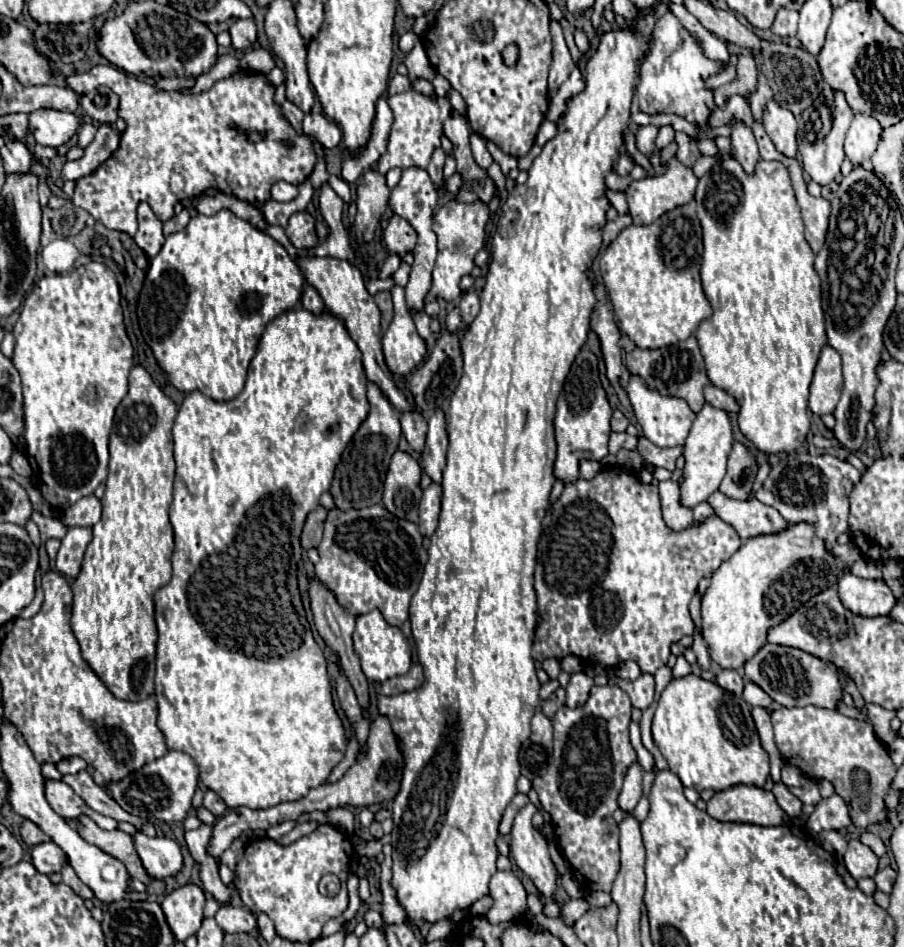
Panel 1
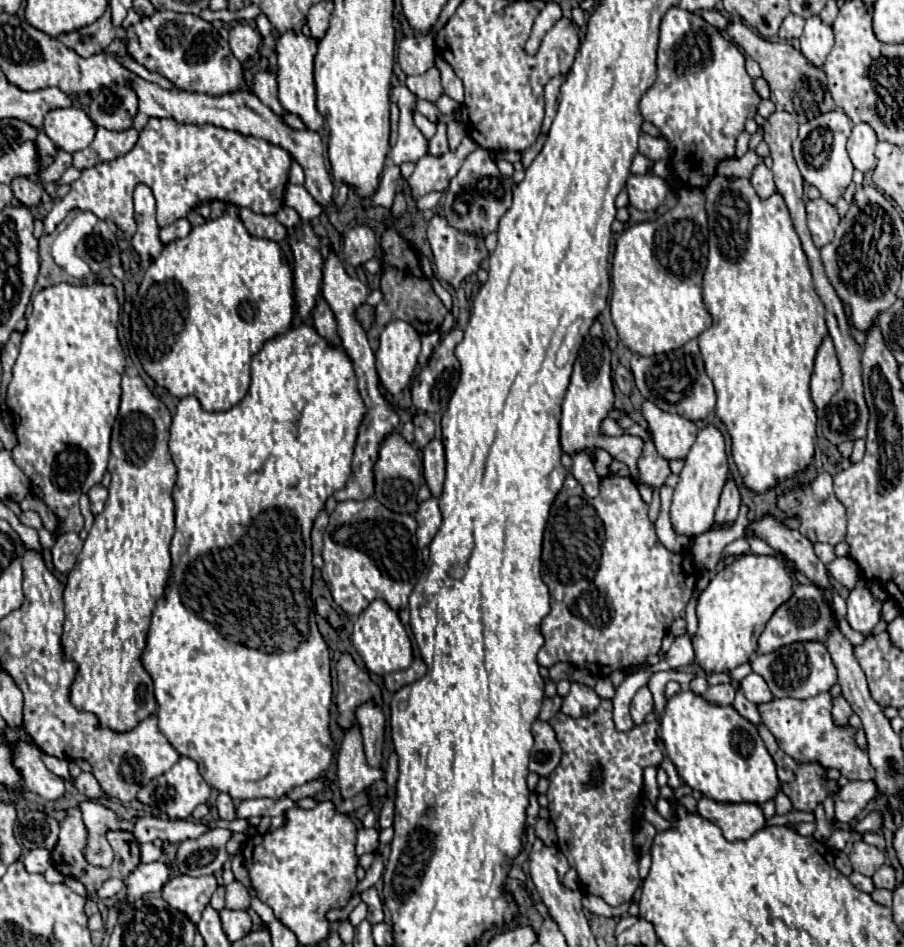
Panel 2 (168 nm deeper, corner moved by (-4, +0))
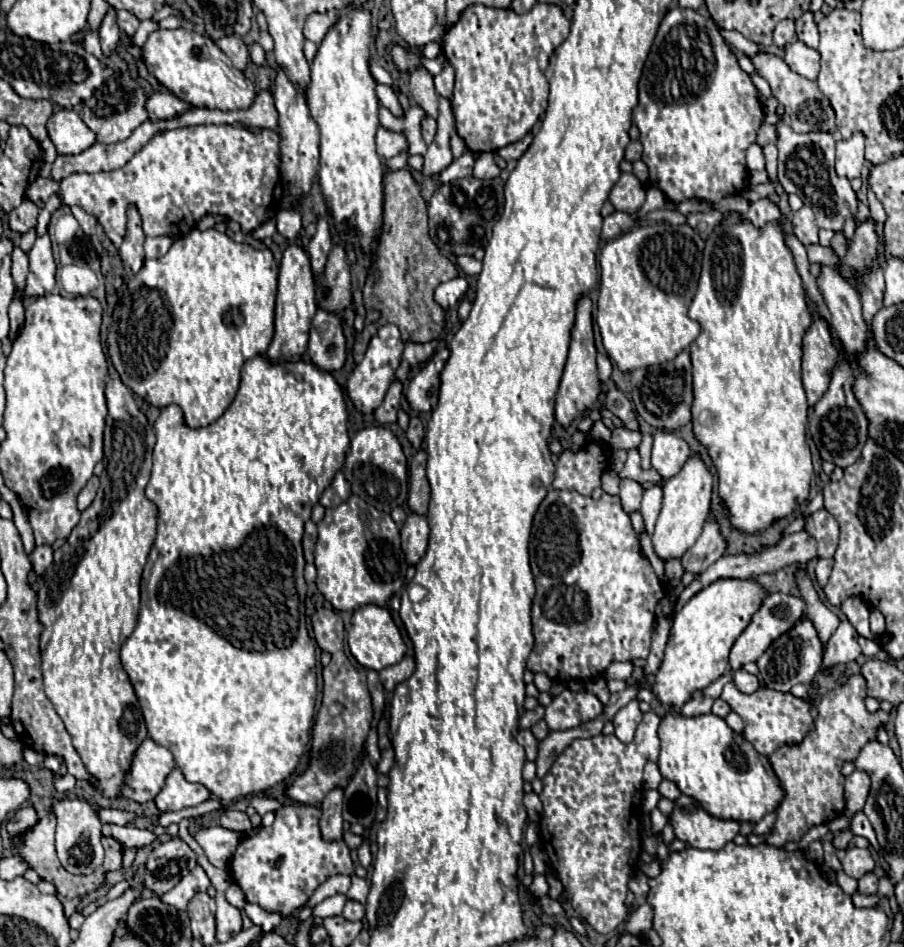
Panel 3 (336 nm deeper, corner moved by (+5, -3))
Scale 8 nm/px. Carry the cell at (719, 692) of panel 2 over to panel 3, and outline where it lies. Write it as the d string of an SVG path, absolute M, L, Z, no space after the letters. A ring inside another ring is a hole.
M694 696L680 708L680 714L684 714L684 716L708 714L712 710L712 702L714 702L714 698L710 698L710 696Z

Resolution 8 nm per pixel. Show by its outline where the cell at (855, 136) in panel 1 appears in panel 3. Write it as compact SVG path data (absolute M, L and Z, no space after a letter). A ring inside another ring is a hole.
M860 132L852 134L848 140L838 140L836 144L836 172L848 180L858 178L864 166L864 136Z

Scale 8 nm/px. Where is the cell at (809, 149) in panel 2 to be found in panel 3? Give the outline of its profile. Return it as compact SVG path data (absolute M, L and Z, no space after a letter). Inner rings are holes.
M782 120L776 122L778 126L778 180L786 192L794 192L802 198L806 206L810 206L816 214L816 224L826 230L842 232L842 226L848 216L856 212L856 194L848 182L848 178L840 178L834 170L834 150L836 140L834 134L828 132L808 132L798 134L788 128Z

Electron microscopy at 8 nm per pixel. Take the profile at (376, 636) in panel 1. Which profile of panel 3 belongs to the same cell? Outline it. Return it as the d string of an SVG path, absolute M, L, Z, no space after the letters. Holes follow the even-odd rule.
M374 604L362 606L354 612L352 628L348 630L348 646L350 646L352 656L360 662L360 666L364 666L368 670L376 670L376 672L384 670L386 666L398 664L402 660L404 652L406 652L400 630L396 628L388 608L380 608L380 606L374 606Z

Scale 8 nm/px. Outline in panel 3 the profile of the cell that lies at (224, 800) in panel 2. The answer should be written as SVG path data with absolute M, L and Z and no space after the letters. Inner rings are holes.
M224 810L220 814L220 826L236 832L248 832L252 828L246 812L236 812L236 810Z

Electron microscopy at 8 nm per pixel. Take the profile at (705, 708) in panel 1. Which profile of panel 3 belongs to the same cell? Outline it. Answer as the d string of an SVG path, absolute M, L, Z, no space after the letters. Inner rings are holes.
M668 708L666 716L660 720L660 760L658 768L666 780L672 780L682 794L696 798L700 806L724 820L750 820L760 822L762 816L776 810L784 792L778 778L764 756L752 750L744 736L734 732L724 718L716 714L702 716L682 716L674 708Z

